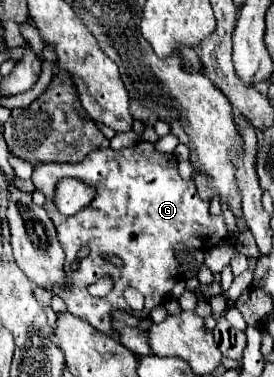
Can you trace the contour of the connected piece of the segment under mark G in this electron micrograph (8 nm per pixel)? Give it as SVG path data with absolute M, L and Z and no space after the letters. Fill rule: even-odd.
M137 142L135 146L121 148L121 150L111 150L111 148L93 150L79 164L57 164L57 162L35 164L31 180L33 180L35 188L47 196L45 210L57 228L59 242L67 256L65 272L67 272L73 288L67 294L63 292L59 296L65 300L67 310L71 314L87 320L99 332L103 332L115 340L119 340L119 334L115 334L115 330L111 326L113 312L115 310L129 312L129 306L123 298L123 292L127 288L135 288L145 296L145 316L149 316L149 312L155 306L165 302L165 298L171 294L171 290L177 282L177 262L173 256L173 248L177 244L190 244L190 247L205 252L217 244L221 244L227 238L223 216L217 216L217 218L209 216L209 202L203 202L199 198L197 188L191 180L187 182L179 176L175 156L159 154L151 142ZM63 178L79 178L81 182L87 182L87 186L91 186L91 190L95 190L95 198L75 216L63 216L63 214L59 214L59 210L55 210L55 202L53 202L55 186ZM71 256L83 256L83 258L79 258L77 270L71 268ZM103 276L113 278L113 290L103 298L93 298L87 292L87 286L97 282Z

